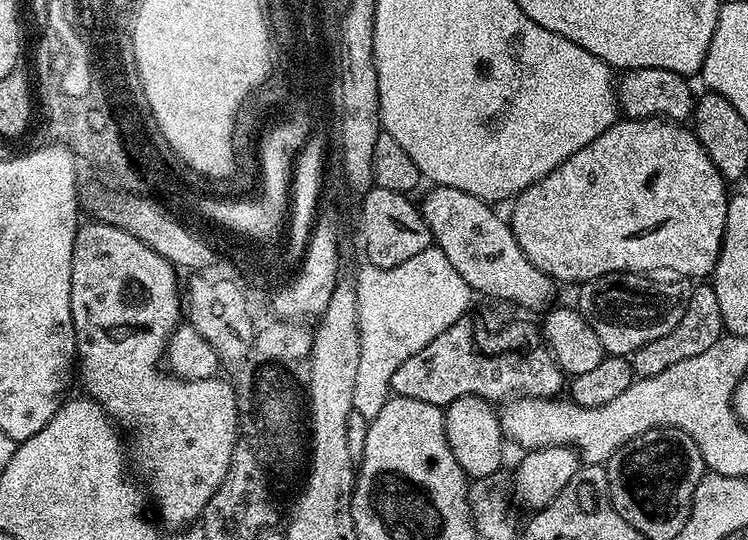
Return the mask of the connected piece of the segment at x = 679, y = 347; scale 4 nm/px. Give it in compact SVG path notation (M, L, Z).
M711 283L697 284L700 285L696 289L693 287L688 293L686 314L682 314L678 326L674 326L670 334L662 334L662 338L654 338L654 342L632 353L632 370L637 377L662 374L662 370L670 370L670 366L676 365L677 362L686 362L686 358L695 358L697 354L710 350L710 346L714 346L714 342L718 342L721 336L725 335L722 309L718 307L718 294L713 290Z

